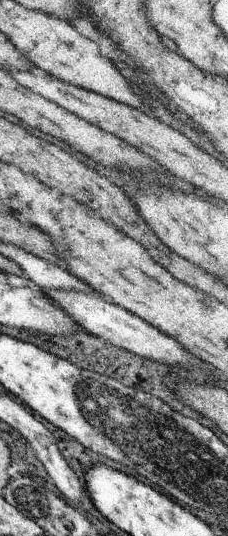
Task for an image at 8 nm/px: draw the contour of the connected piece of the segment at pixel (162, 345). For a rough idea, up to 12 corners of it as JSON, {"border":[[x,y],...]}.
{"border":[[45,289],[80,329],[129,353],[181,367],[205,363],[119,305]]}

